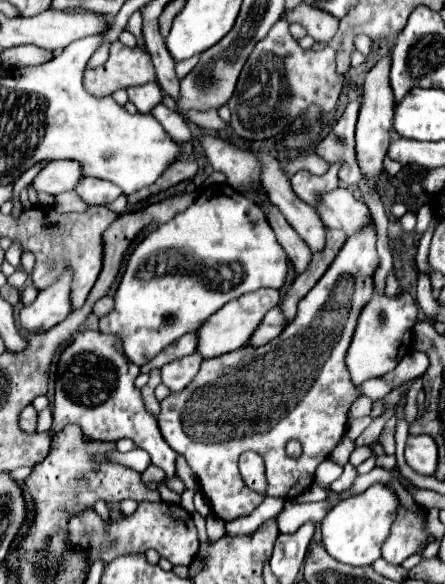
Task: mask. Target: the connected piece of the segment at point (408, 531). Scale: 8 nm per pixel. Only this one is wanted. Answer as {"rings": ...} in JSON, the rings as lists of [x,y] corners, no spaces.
{"rings":[[[400,506],[392,532],[382,546],[382,558],[390,564],[402,564],[408,556],[418,552],[426,542],[424,520],[426,520],[426,514],[422,510],[406,512]]]}

